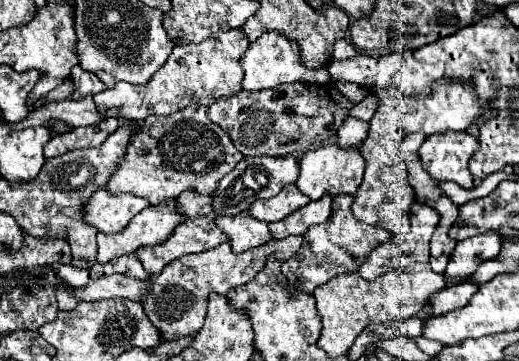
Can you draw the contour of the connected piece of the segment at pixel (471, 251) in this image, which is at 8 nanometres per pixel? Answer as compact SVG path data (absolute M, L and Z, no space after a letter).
M489 229L481 235L459 241L453 251L453 259L445 269L445 281L447 283L465 281L473 273L473 267L477 267L477 263L481 263L483 259L495 257L499 249L501 249L501 233L495 229Z

